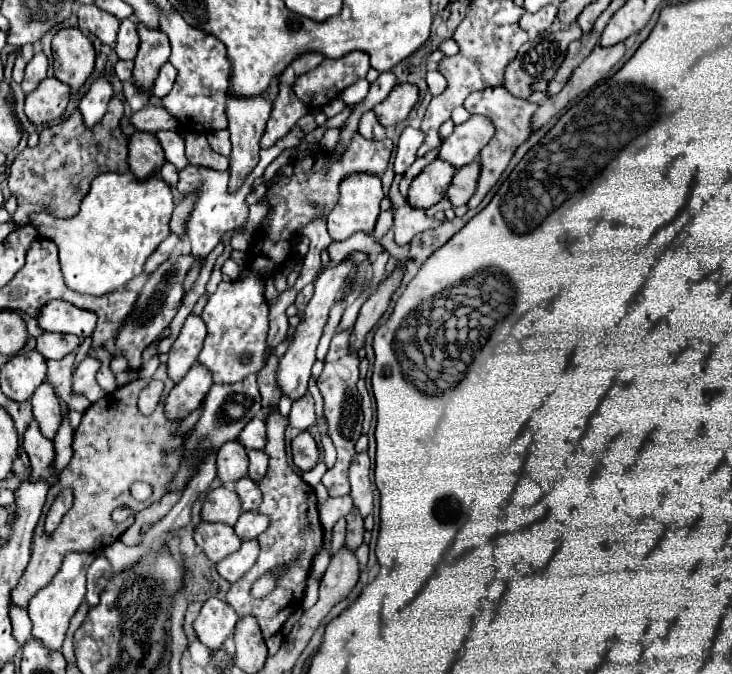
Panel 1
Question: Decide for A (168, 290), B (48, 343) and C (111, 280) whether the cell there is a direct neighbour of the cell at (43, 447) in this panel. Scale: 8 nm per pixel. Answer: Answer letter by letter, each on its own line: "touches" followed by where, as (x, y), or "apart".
A: apart
B: apart
C: apart

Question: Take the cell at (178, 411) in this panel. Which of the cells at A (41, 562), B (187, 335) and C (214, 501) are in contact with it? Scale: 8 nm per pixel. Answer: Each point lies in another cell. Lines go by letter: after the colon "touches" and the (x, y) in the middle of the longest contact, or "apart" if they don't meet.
A: touches (164, 406)
B: touches (186, 373)
C: apart

